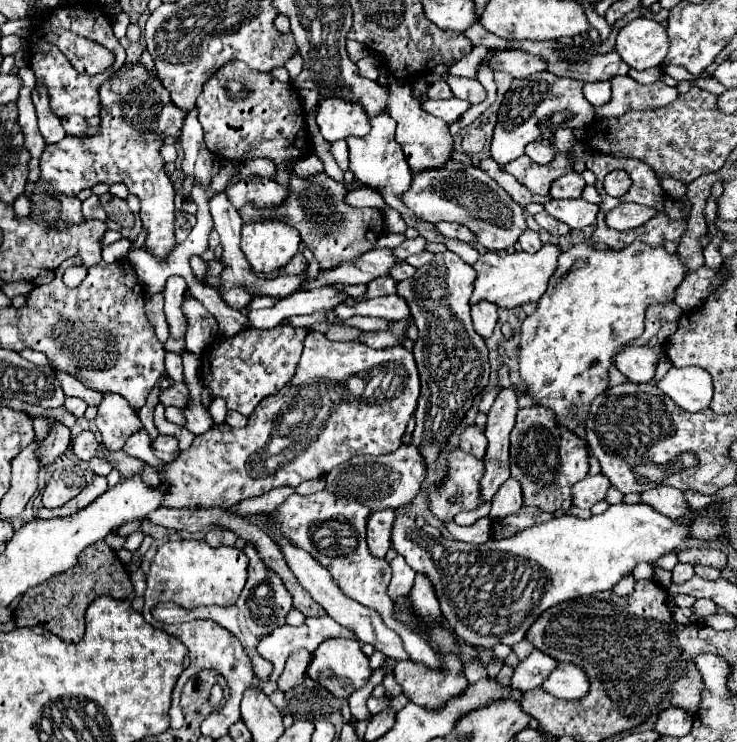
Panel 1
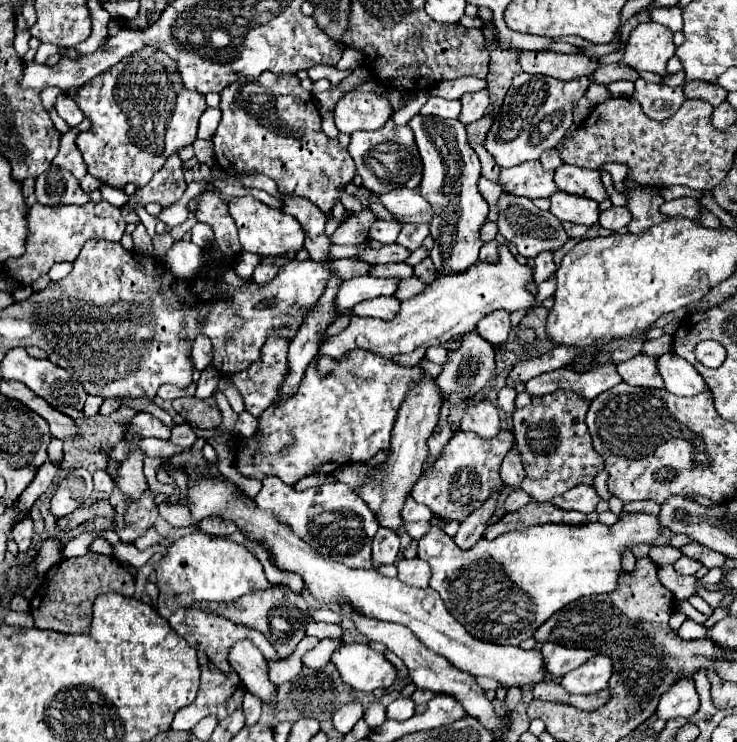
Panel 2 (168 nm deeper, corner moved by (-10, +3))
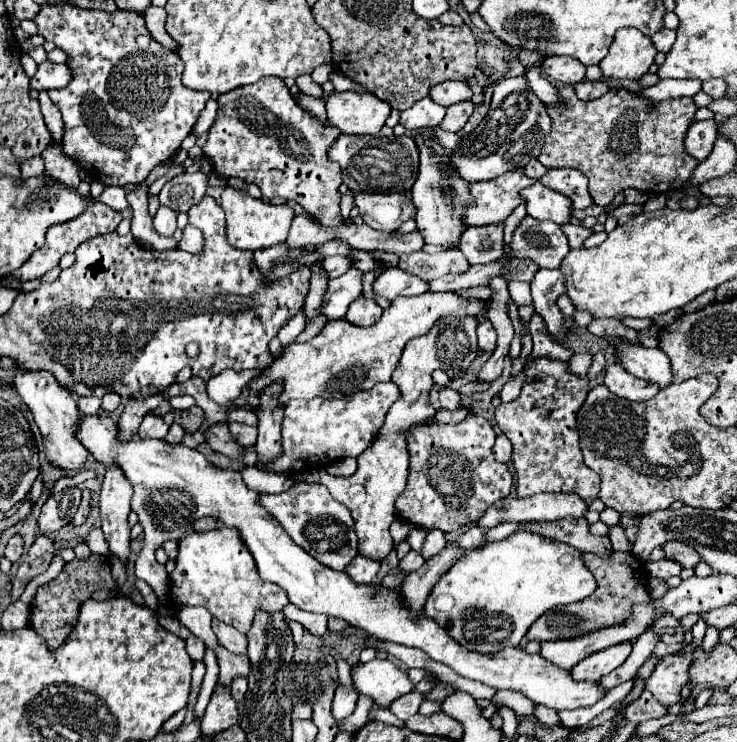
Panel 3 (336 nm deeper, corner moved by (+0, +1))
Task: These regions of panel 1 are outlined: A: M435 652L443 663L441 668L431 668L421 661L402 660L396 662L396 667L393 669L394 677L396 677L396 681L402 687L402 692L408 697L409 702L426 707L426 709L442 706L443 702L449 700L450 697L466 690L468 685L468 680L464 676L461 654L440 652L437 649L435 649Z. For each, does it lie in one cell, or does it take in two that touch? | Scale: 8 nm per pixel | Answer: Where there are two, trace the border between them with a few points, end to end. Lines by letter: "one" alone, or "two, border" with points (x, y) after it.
A: one

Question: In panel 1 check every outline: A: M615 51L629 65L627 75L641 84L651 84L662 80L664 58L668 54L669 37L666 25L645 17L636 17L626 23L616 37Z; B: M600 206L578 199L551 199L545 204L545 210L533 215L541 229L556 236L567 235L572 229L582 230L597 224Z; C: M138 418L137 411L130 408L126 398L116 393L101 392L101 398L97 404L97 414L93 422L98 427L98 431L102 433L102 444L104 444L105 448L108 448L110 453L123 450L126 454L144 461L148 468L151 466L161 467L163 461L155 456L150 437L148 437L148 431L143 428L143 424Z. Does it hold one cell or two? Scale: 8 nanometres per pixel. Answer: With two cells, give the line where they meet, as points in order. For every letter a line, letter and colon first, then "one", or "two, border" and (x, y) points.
A: two, border (661, 67), (659, 65), (651, 66), (642, 70), (629, 68)
B: two, border (545, 209), (550, 215), (561, 220), (571, 228)
C: two, border (142, 428), (136, 430), (123, 443), (122, 449)

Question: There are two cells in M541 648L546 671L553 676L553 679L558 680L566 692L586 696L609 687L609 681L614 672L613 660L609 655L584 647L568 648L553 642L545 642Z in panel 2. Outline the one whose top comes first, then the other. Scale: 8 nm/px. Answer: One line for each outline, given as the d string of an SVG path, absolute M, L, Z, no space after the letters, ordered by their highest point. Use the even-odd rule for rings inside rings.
M545 642L541 648L546 671L557 680L561 680L568 672L572 672L599 654L596 650L584 647L568 648L553 642Z
M599 653L584 665L568 672L567 676L558 680L566 692L571 694L598 693L599 690L609 687L609 681L614 672L613 660L607 654Z

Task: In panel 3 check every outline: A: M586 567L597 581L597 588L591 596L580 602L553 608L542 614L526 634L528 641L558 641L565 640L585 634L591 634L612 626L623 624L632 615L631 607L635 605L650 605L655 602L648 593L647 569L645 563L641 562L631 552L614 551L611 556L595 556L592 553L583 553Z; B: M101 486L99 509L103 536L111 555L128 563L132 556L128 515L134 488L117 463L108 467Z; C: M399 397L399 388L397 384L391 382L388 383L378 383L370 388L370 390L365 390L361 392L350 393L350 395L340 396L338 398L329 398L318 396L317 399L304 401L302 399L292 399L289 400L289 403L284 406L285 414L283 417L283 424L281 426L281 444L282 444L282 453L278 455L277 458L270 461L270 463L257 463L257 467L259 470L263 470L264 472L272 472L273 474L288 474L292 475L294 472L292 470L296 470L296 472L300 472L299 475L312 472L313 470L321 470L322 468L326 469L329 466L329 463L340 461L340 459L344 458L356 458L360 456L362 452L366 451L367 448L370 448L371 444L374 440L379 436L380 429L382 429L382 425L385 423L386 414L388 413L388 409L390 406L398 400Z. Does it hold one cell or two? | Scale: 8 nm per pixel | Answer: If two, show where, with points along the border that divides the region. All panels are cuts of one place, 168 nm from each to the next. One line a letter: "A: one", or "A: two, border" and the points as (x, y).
A: one
B: one
C: one

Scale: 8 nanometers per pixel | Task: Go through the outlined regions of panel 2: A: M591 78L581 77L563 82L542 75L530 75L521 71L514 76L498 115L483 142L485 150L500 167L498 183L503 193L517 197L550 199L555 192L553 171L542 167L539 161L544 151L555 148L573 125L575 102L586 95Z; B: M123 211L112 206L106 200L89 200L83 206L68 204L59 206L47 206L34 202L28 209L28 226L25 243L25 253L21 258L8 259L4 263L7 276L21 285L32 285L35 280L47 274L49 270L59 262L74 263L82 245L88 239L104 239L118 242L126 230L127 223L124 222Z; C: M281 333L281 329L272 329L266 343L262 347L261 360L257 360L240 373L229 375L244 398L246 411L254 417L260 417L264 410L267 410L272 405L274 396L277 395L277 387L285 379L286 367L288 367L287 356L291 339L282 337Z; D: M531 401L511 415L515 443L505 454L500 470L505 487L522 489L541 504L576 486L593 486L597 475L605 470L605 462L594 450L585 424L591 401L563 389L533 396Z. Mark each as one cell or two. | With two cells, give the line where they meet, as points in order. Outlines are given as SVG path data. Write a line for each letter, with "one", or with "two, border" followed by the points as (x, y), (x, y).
A: two, border (538, 160), (522, 161), (511, 168), (501, 169)
B: one
C: one
D: two, border (514, 443), (519, 450), (524, 470), (524, 476), (519, 483), (519, 488)

